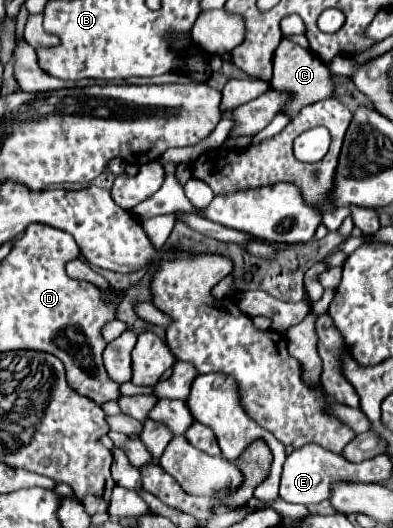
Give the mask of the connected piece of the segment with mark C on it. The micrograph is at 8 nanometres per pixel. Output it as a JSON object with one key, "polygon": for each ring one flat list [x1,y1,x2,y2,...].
{"polygon":[[283,38,279,48,275,50,275,62,273,62,273,78,271,78,271,87,277,91,287,91,293,94,293,98,287,106,285,112,291,116,297,116,299,110,307,104,331,98,333,94,333,82,331,82,331,74,325,68,325,64,311,52,303,50,299,44,295,44,293,40]]}

